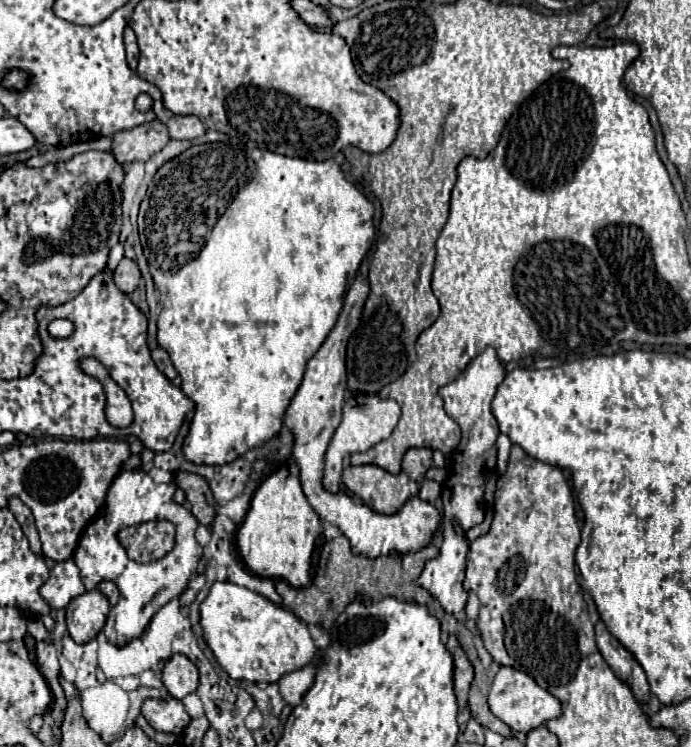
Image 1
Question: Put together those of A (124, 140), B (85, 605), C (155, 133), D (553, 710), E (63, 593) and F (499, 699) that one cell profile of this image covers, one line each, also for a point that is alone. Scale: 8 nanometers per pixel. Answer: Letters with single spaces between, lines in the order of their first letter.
A C
B
D F
E

